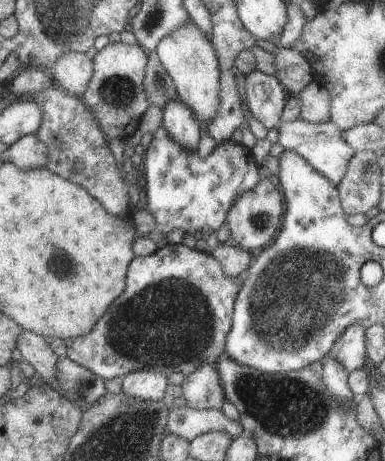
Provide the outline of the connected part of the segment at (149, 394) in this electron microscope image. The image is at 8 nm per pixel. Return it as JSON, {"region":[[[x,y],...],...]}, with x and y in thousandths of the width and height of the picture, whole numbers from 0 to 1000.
{"region":[[[356,803],[317,818],[319,855],[361,868],[423,870],[439,831],[436,816],[395,803]]]}

